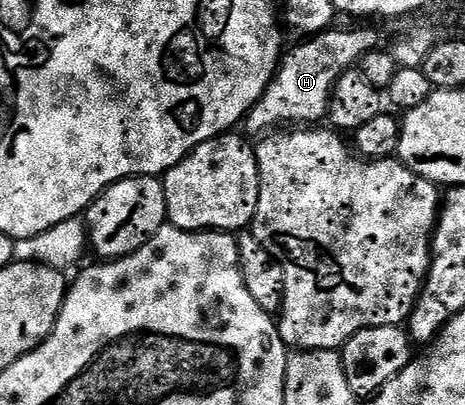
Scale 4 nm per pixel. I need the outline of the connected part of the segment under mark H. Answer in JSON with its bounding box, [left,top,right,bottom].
[245,27,381,135]

